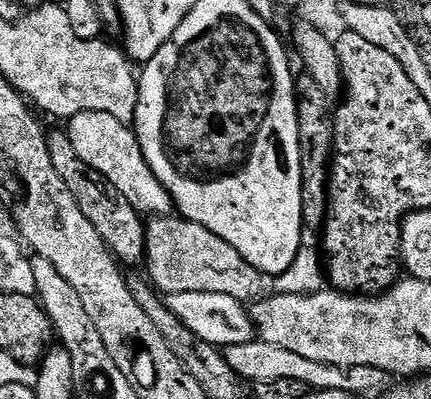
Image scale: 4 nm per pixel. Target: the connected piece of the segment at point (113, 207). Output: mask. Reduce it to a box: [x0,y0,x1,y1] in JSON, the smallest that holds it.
[46,130,146,269]

